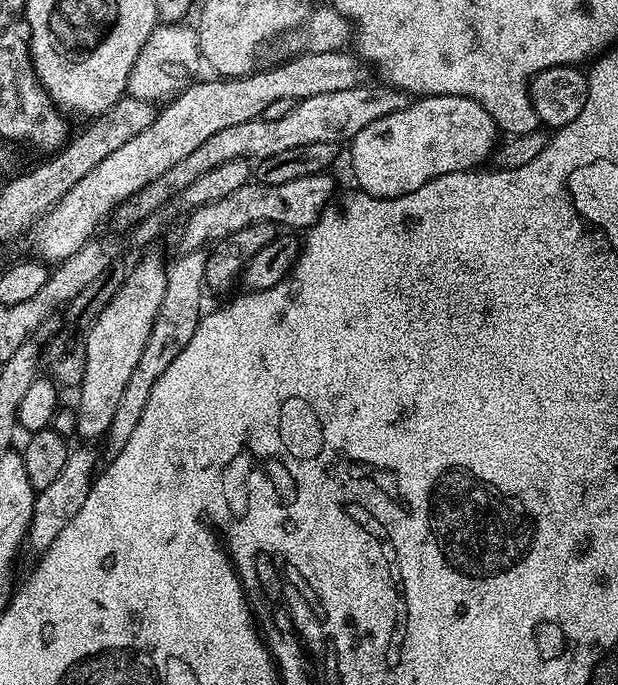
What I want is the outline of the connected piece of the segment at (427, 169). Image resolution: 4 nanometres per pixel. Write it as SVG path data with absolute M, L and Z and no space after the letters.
M461 96L416 98L407 107L370 122L351 139L355 187L368 196L398 198L442 174L479 169L497 143L496 123L478 102Z

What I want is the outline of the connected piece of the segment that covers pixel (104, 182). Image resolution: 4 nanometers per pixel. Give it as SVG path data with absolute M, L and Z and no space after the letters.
M351 51L301 52L293 57L293 60L278 66L257 69L245 77L212 78L214 80L189 83L157 111L156 119L150 126L98 162L43 218L32 225L24 240L33 251L31 253L50 264L66 260L91 241L98 224L105 217L107 219L119 204L186 158L212 134L228 126L259 119L270 104L284 99L297 102L318 94L350 90L365 83L365 65Z

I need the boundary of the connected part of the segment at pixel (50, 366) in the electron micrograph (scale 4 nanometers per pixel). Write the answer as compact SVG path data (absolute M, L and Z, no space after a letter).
M117 260L111 263L107 270L101 276L101 279L88 285L77 299L67 305L68 325L53 338L47 345L42 348L42 368L46 371L47 379L55 382L57 385L75 389L84 377L86 370L86 354L84 353L84 336L82 333L91 328L96 320L96 315L100 313L100 309L108 303L110 298L114 298L114 294L121 288L122 282L125 280L128 270L123 266L123 261Z

